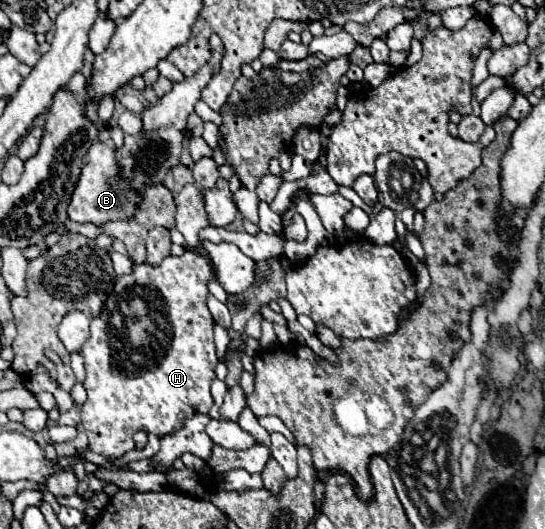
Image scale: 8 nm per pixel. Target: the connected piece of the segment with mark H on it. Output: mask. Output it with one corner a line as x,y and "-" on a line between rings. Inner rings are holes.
199,245
199,251
185,249
185,253
181,257
165,257
159,267
151,267
147,263
135,265
133,275
119,277
119,281
113,287
111,297
107,299
107,307
103,307
103,313
91,321
91,335
81,349
81,353
85,357
85,369
87,369
87,379
83,383
85,391
87,391
87,401
81,407
81,423
83,423
85,433
89,437
89,449
91,451
103,455
109,461
115,461
115,459
119,459
125,453
135,449
135,441
133,441
135,431
147,431
147,433
153,433
157,437
165,437
165,435
179,431
183,427
183,421
193,417
195,413
209,413
209,409
213,405
213,397
209,393
209,387
215,379
215,365
219,363
217,353
215,353
215,343
213,343
213,325
215,323
213,323
213,317
211,317
209,307
207,307
207,295
209,295
207,285
211,279
213,279
213,263
201,245

